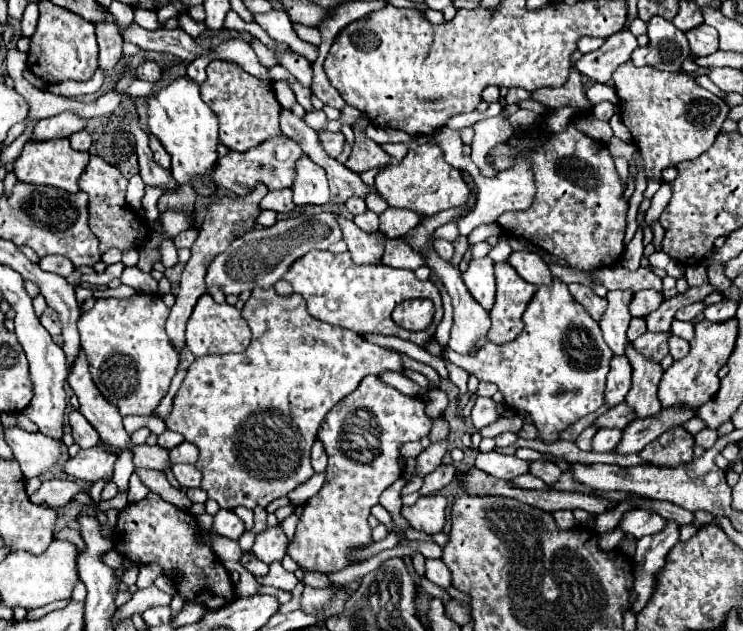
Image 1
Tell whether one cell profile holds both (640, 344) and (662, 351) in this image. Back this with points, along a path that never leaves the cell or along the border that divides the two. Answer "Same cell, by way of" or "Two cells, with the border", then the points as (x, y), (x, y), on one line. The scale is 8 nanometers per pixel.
Same cell, by way of (649, 341), (659, 355)

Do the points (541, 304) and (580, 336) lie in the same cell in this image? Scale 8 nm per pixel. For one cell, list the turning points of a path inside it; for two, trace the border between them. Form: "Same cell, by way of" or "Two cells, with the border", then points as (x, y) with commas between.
Same cell, by way of (560, 323)

